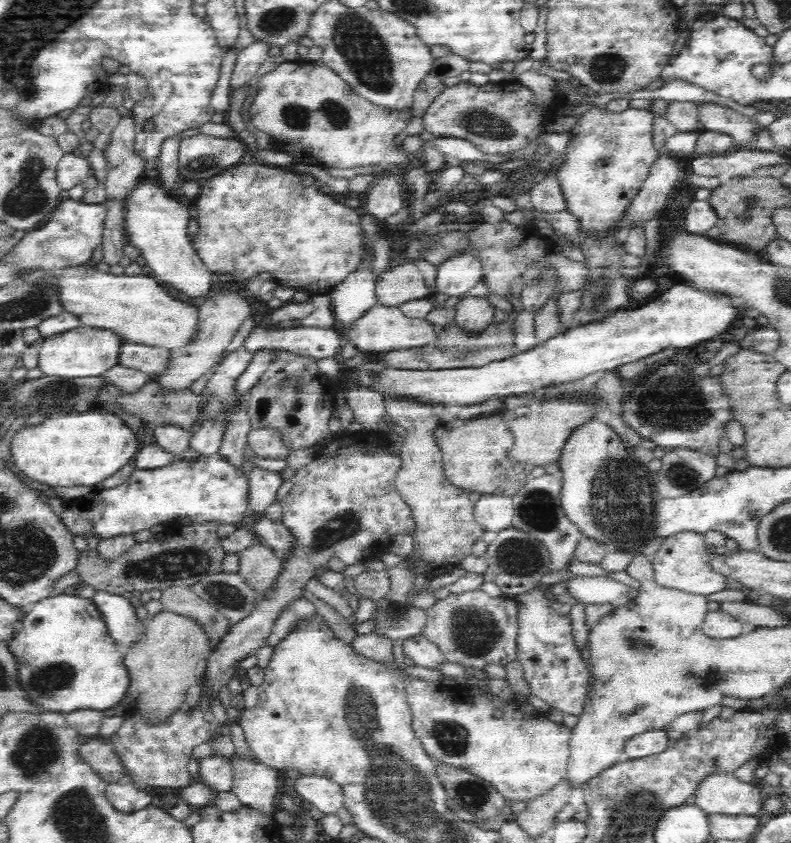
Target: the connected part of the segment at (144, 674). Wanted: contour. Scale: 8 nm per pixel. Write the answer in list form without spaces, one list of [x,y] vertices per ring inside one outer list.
[[[163,608],[157,614],[147,616],[142,623],[142,632],[132,642],[130,650],[123,655],[124,664],[130,675],[128,694],[135,701],[134,705],[137,705],[146,718],[158,720],[180,708],[182,702],[185,701],[186,690],[197,684],[201,665],[212,652],[210,642],[207,626],[204,626],[203,622],[191,614],[178,614],[176,611],[168,611]]]

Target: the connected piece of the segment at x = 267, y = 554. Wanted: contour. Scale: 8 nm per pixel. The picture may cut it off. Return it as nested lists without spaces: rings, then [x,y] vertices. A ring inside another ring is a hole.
[[[255,540],[239,556],[239,573],[245,582],[251,584],[258,596],[268,591],[280,572],[283,555],[270,548],[266,543]]]

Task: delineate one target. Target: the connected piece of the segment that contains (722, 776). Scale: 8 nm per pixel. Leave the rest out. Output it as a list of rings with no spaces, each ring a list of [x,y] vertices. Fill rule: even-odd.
[[[712,770],[694,788],[695,804],[710,814],[756,816],[762,803],[760,789],[740,780],[734,770]]]

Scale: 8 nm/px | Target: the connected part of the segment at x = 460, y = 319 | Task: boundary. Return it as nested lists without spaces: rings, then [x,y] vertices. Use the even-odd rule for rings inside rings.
[[[464,296],[454,306],[455,321],[468,332],[480,332],[492,322],[494,309],[486,296]]]

